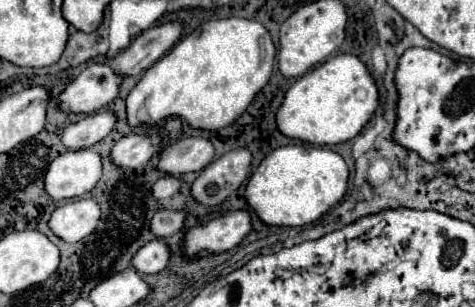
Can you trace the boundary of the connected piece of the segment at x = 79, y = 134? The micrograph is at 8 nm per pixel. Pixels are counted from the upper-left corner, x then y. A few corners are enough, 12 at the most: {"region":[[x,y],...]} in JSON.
{"region":[[99,111],[71,123],[63,145],[89,149],[113,131],[117,115]]}

